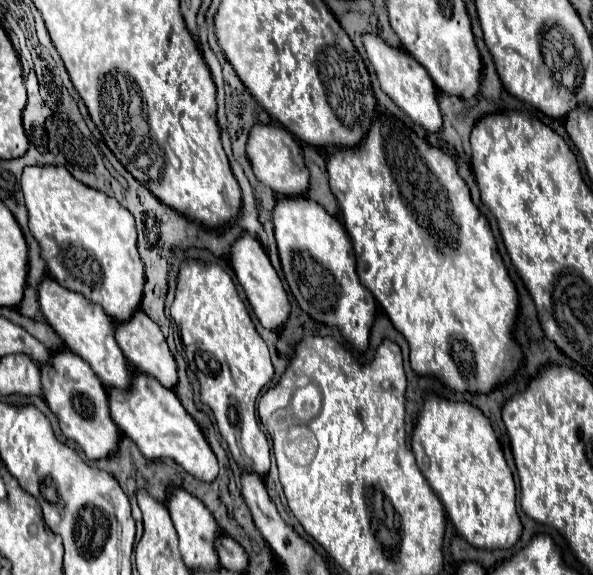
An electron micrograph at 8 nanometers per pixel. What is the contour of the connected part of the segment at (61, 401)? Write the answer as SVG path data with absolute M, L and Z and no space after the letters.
M60 350L54 352L52 362L44 364L40 370L42 370L44 398L50 410L56 414L64 436L74 440L90 460L114 454L118 450L118 440L120 440L118 426L110 416L106 390L98 380L98 376L92 372L90 364L80 360L80 356L76 356L70 350Z

